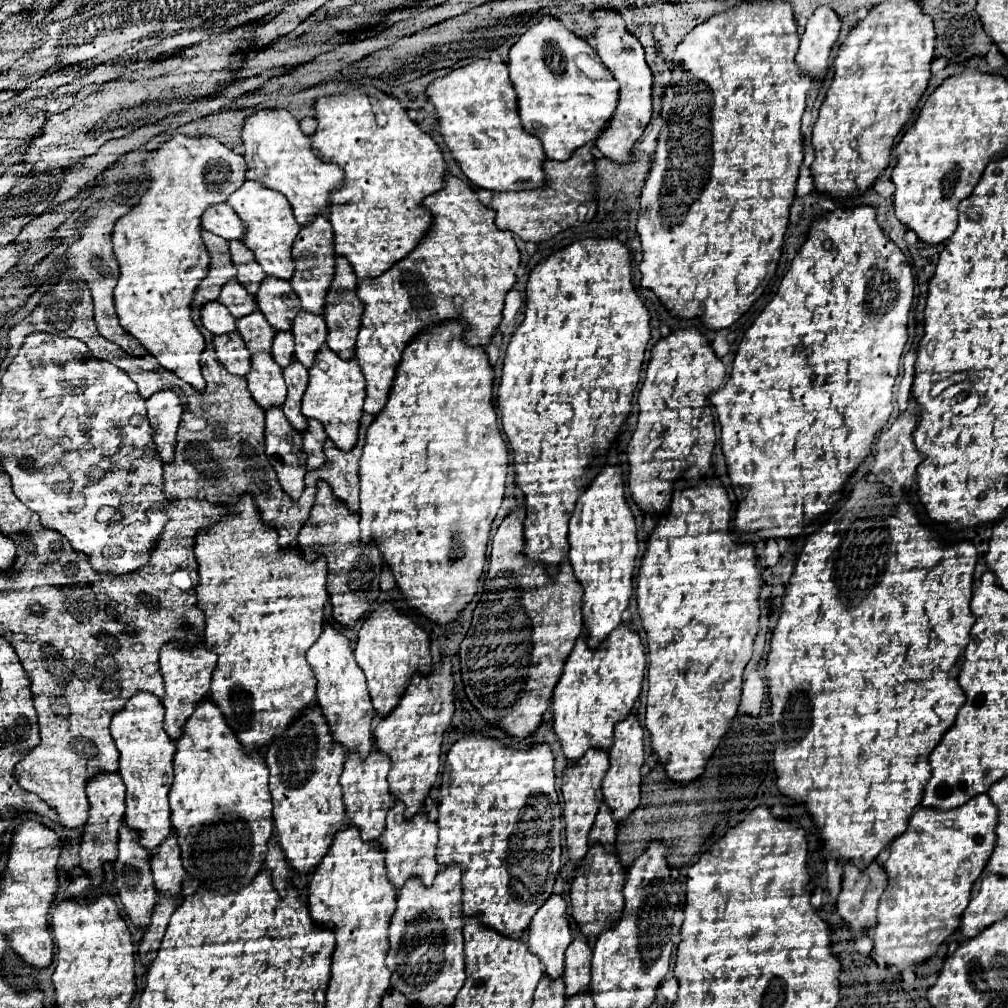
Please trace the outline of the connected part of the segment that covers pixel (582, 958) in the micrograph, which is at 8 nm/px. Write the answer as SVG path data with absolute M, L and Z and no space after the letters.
M576 932L572 944L566 950L566 970L564 970L566 996L574 996L578 992L588 990L588 986L590 986L590 960L592 960L590 942L584 938L582 932Z

